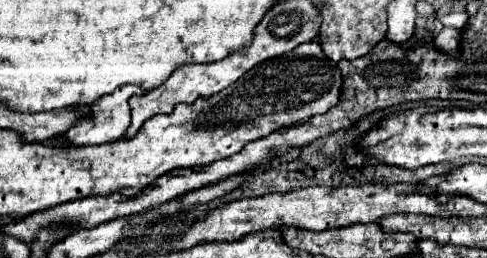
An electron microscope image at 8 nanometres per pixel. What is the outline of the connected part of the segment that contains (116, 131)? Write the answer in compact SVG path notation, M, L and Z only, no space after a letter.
M120 86L120 90L98 98L94 104L90 104L90 116L80 118L66 132L66 138L74 146L106 144L122 138L131 121L128 100L132 96L144 94L146 90L142 90L140 86Z

